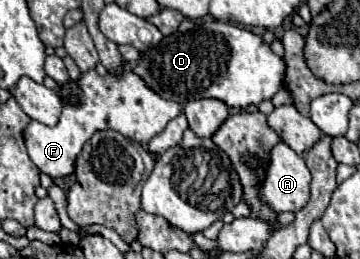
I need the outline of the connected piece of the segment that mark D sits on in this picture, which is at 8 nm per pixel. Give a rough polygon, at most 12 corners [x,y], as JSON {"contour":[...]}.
{"contour":[[209,19],[143,51],[133,73],[179,105],[243,109],[281,89],[285,61]]}

